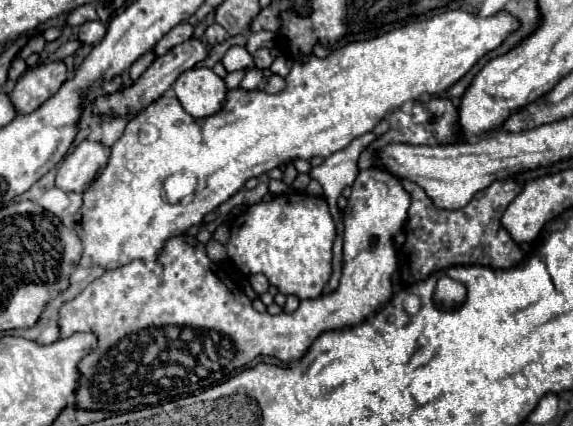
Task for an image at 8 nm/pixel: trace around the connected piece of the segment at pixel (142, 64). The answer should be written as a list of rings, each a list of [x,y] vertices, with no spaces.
[[[153,52],[143,54],[143,56],[141,56],[133,66],[131,66],[131,70],[129,70],[129,72],[131,72],[131,80],[133,80],[133,82],[137,82],[137,80],[141,78],[141,74],[151,66],[151,62],[153,62],[153,60],[155,60],[155,54],[153,54]]]

